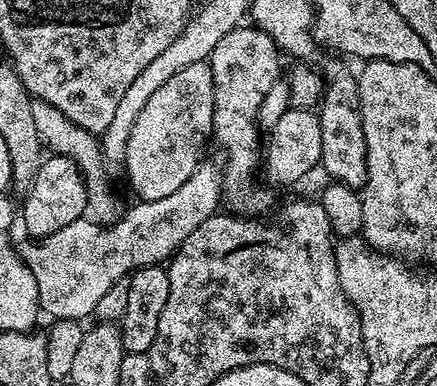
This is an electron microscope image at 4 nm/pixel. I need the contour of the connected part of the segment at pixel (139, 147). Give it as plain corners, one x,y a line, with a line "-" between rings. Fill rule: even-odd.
210,62
189,65
189,69
181,69
153,97
149,97
141,113
137,113
137,121
133,121
133,133
129,133
129,145
127,146
127,179
131,182
131,187
136,191
140,200
149,202
156,201
157,198
167,197
169,193
174,193
181,185
185,184
204,158
203,146
207,139
213,135
213,113
215,112
215,102
213,101
213,73

